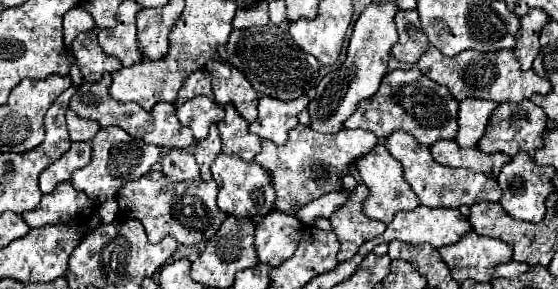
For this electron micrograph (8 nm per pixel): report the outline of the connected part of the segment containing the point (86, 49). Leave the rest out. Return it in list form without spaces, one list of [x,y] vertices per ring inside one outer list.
[[[87,30],[81,32],[73,40],[73,56],[77,60],[77,66],[83,74],[85,82],[99,82],[105,72],[115,72],[121,68],[121,62],[113,56],[107,56],[101,46],[97,44],[97,32]]]

